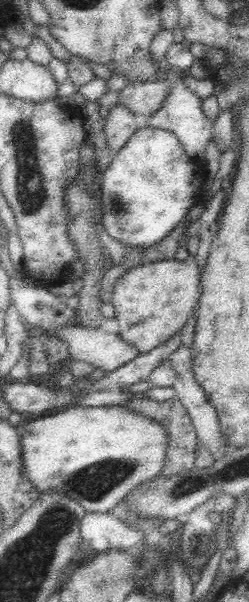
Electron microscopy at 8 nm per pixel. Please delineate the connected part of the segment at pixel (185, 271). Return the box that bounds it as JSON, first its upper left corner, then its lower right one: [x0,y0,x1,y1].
[111,258,201,354]

